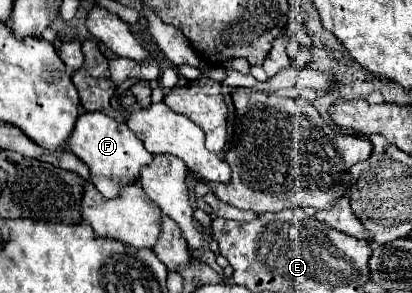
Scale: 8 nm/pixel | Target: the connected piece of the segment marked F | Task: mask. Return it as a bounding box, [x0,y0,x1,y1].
[68,112,152,198]

